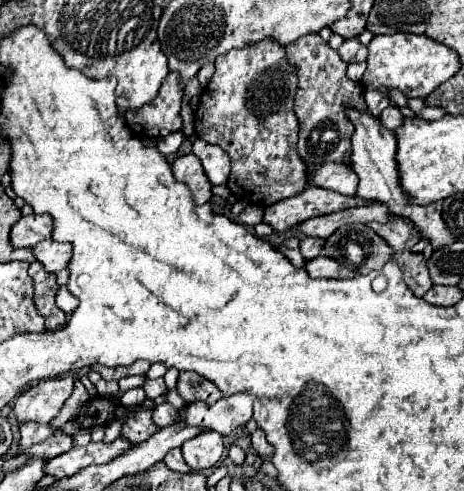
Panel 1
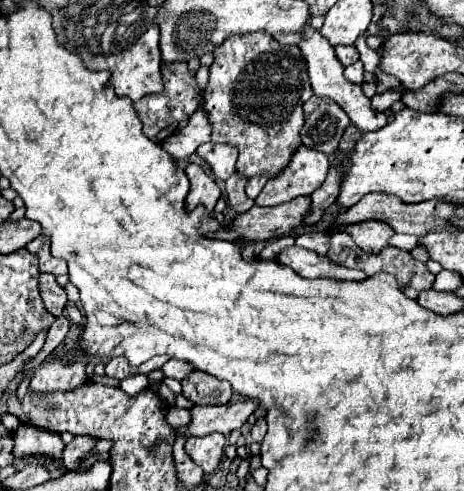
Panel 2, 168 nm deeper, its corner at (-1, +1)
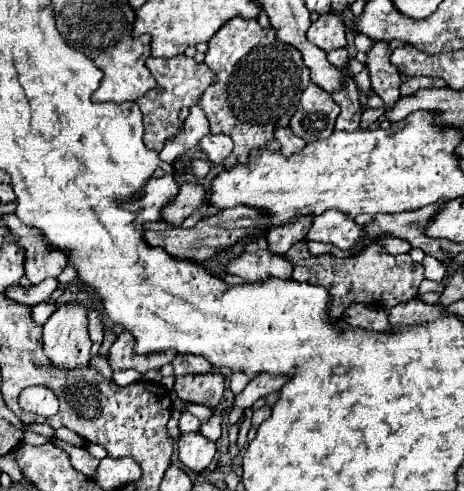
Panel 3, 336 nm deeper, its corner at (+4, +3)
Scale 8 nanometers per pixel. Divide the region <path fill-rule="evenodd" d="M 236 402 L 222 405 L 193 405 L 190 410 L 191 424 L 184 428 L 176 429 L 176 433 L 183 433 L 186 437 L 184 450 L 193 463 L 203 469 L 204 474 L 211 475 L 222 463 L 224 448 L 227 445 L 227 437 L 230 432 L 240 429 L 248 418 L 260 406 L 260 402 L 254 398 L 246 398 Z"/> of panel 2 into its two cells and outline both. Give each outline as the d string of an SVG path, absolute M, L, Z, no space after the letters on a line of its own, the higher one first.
M244 398L222 405L193 405L190 410L192 418L190 426L176 429L176 433L183 433L184 437L213 433L228 437L230 432L240 429L260 406L256 399Z
M206 434L205 436L186 437L184 450L193 463L203 469L204 474L211 475L222 463L227 437L224 434Z

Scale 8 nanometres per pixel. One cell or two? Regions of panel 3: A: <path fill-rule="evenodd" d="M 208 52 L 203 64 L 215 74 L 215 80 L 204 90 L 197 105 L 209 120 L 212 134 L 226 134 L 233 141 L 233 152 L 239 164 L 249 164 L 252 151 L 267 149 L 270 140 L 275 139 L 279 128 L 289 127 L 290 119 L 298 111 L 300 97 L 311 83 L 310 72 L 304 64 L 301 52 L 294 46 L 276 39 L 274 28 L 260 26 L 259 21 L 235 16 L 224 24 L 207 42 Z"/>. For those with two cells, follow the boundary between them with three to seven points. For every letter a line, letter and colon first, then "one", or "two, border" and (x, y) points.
A: one

